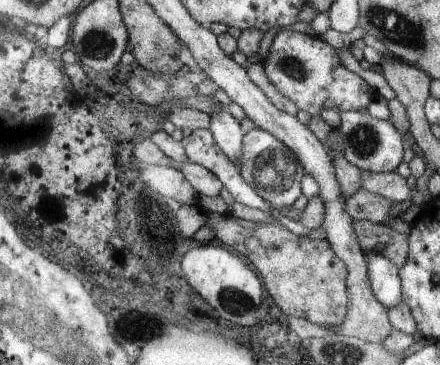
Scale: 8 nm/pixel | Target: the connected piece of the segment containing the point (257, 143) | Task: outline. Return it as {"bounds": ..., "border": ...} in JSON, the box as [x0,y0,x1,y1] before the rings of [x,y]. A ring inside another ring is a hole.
{"bounds":[239,127,305,206],"border":[[[256,127],[243,136],[243,155],[239,173],[250,188],[274,206],[292,205],[292,202],[296,202],[296,198],[300,198],[300,180],[304,176],[305,169],[300,166],[296,157],[279,137]]]}

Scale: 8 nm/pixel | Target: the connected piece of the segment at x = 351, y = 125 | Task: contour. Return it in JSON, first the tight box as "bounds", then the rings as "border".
{"bounds":[338,110,404,172],"border":[[[367,110],[357,112],[340,112],[341,124],[338,132],[342,133],[343,155],[355,167],[372,172],[386,172],[397,170],[396,166],[402,162],[404,152],[404,136],[394,128],[389,120],[376,120]]]}

